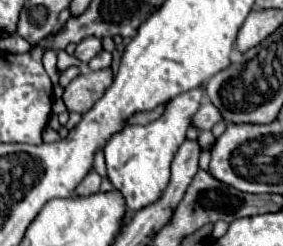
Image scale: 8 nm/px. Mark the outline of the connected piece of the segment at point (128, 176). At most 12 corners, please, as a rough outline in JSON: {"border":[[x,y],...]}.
{"border":[[204,87],[114,133],[108,177],[128,209],[154,203]]}

